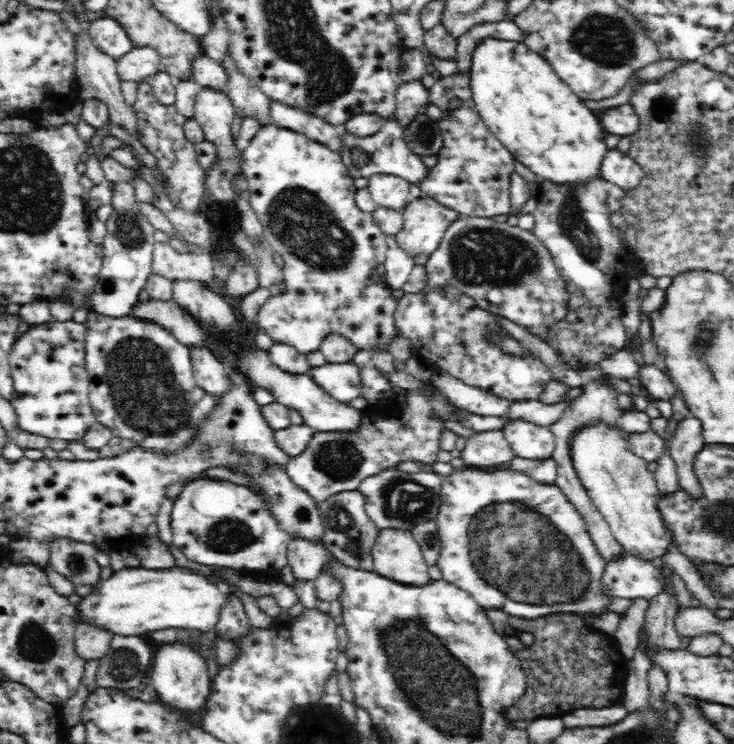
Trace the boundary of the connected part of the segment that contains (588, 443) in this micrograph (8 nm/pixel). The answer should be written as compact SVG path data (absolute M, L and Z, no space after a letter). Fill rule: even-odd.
M598 417L569 432L567 452L581 483L624 550L653 559L666 554L669 534L664 513L660 511L661 497L655 472L648 470L648 459L632 449L632 436L634 433L624 429L619 419L610 423L604 417Z

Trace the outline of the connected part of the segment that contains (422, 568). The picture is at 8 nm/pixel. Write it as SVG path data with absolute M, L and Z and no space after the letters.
M381 529L373 547L373 571L414 587L432 582L428 564L411 531Z

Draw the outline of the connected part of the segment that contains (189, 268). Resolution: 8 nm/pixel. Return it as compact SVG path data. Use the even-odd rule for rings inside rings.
M155 242L152 270L168 277L190 277L212 281L212 260L210 251L178 253L169 243Z

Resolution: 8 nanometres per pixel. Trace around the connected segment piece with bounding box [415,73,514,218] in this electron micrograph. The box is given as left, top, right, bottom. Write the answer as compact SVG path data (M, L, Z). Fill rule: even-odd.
M458 73L452 76L452 80L448 77L436 78L436 83L430 86L429 101L438 106L444 115L436 123L442 144L435 154L436 164L427 168L415 184L420 187L422 196L436 200L460 215L491 218L500 214L510 215L513 205L508 173L514 170L513 156L476 111L468 75ZM452 94L462 101L461 106L454 110L448 108Z

